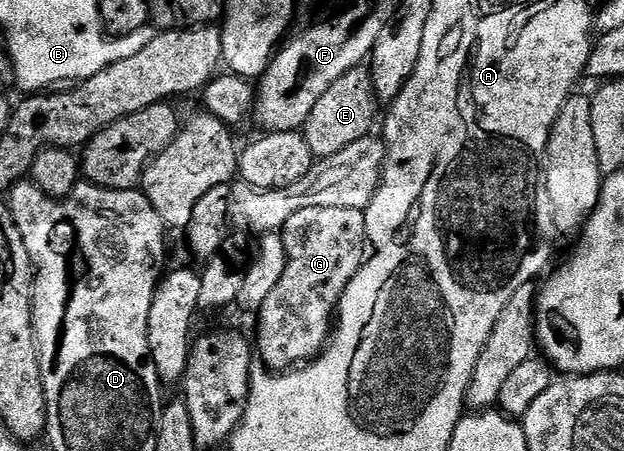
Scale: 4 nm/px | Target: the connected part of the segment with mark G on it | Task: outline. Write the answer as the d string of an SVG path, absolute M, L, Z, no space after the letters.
M304 208L296 216L288 219L280 231L286 249L286 267L284 274L272 288L268 300L256 311L258 318L257 357L263 358L265 365L274 372L293 370L322 353L332 333L332 319L338 309L338 301L348 288L352 276L360 272L368 257L368 239L366 237L366 215L356 208Z

